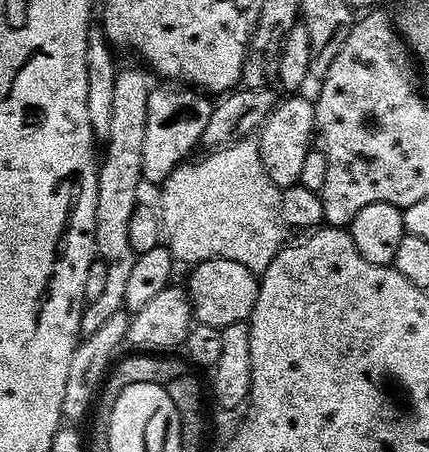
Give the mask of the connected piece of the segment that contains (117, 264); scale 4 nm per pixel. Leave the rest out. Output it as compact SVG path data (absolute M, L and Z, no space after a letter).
M118 68L116 86L112 86L112 126L110 135L105 137L106 153L101 153L98 164L98 185L96 186L96 230L94 231L94 250L97 259L102 260L107 271L105 287L100 298L87 303L80 318L81 337L90 336L93 331L100 330L100 326L107 322L112 314L124 308L124 290L128 287L128 277L132 274L132 266L136 253L128 243L128 221L132 218L132 210L140 203L138 187L143 187L142 167L140 166L140 150L144 150L144 126L148 122L148 94L152 87L152 80L145 71L137 72L134 68Z

